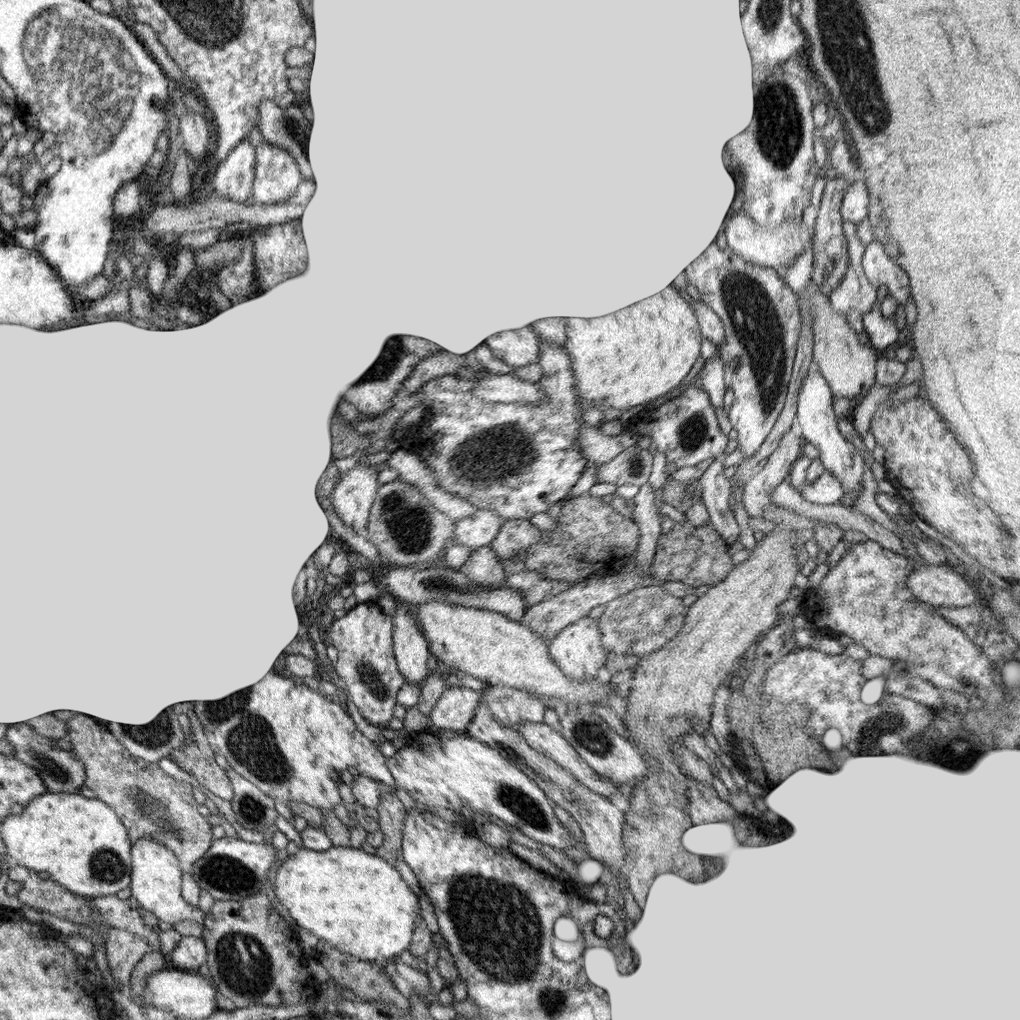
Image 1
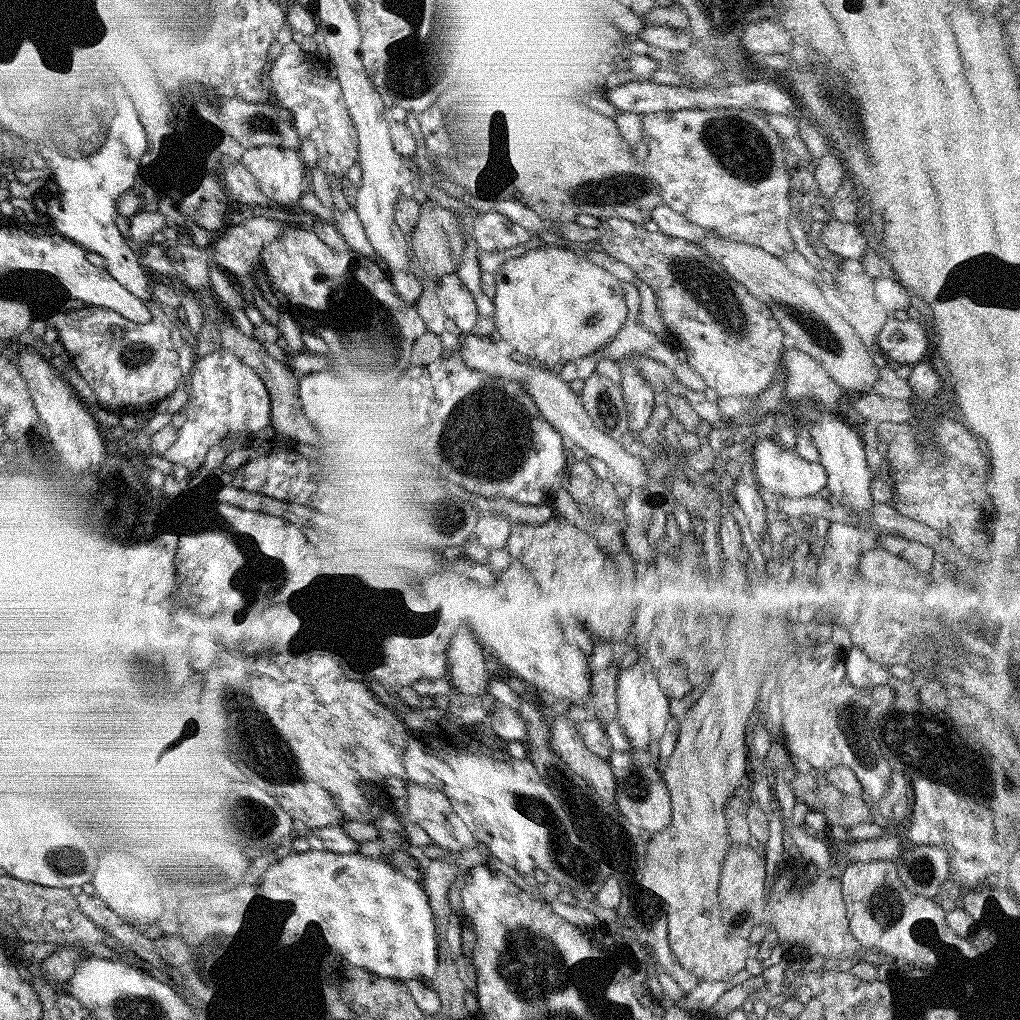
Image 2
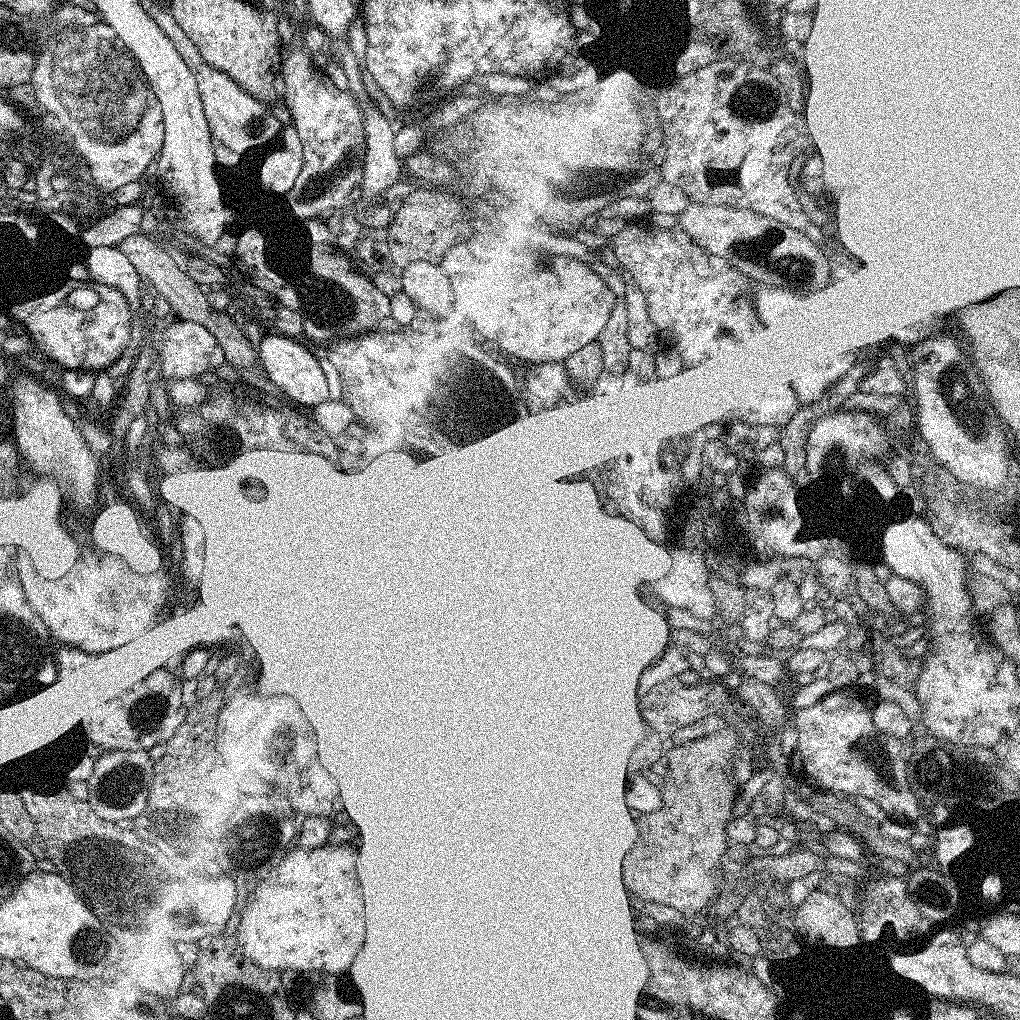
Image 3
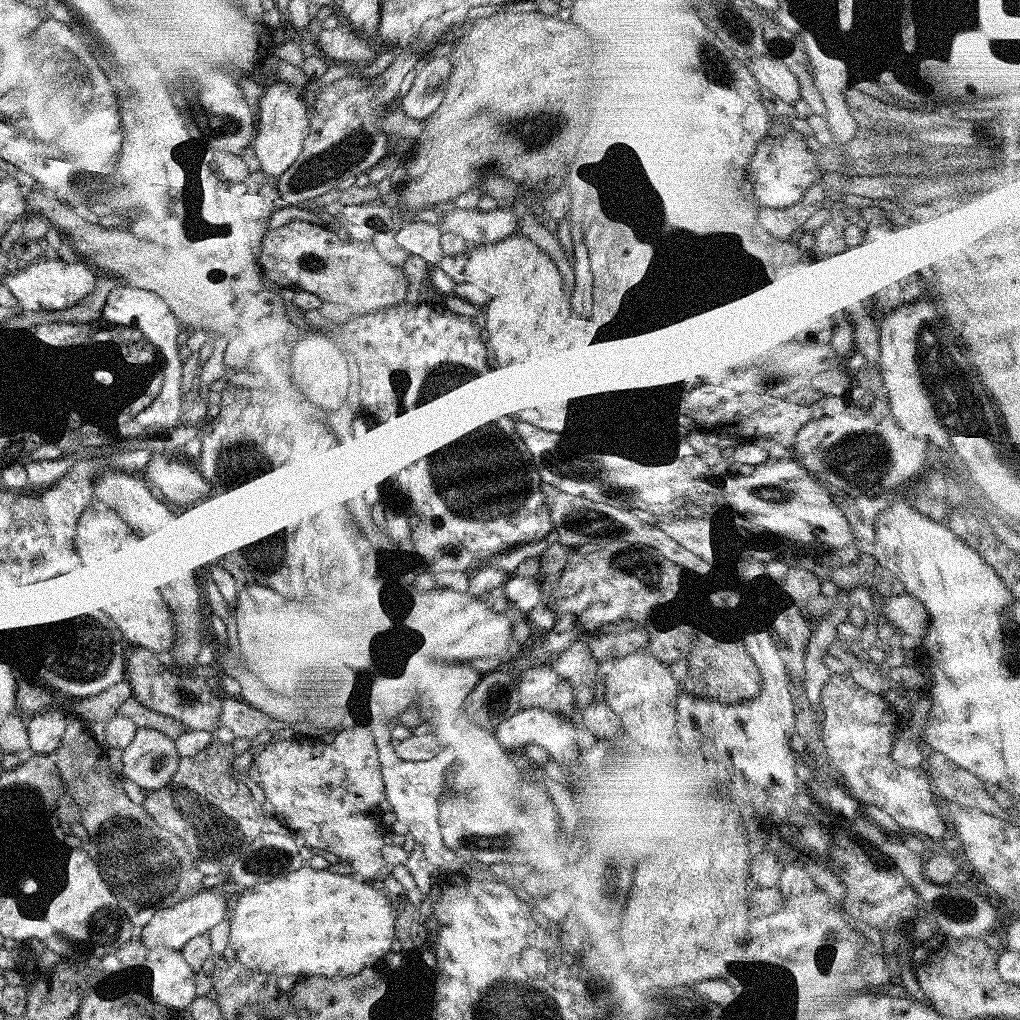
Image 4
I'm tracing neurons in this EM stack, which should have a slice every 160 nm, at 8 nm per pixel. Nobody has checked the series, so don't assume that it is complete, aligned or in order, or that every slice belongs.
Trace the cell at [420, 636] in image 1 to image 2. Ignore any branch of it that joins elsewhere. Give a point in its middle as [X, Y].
[467, 673]

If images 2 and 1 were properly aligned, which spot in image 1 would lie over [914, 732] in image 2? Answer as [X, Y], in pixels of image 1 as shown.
[927, 741]

